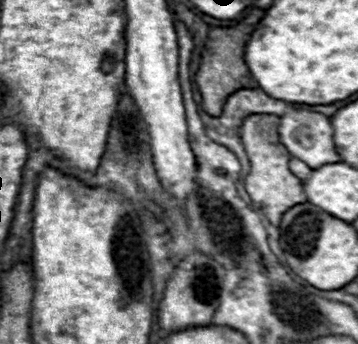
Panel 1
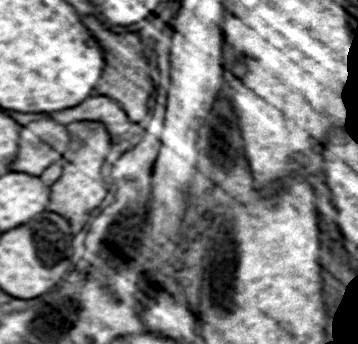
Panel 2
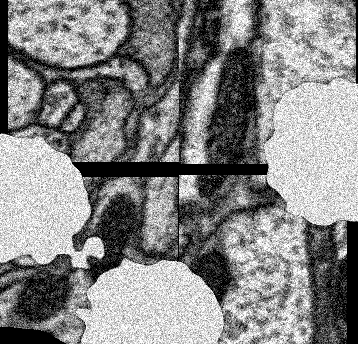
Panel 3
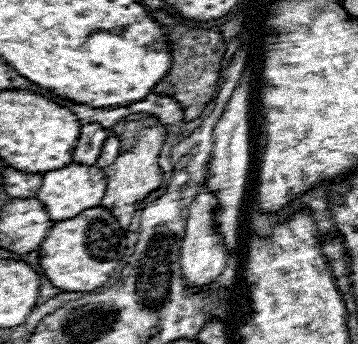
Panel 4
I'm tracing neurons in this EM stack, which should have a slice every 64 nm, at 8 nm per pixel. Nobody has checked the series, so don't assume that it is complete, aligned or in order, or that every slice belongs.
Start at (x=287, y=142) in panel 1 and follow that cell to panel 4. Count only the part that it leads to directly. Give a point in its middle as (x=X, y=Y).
(x=92, y=137)

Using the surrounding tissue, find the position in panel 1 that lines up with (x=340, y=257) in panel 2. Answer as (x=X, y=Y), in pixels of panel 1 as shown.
(x=11, y=256)

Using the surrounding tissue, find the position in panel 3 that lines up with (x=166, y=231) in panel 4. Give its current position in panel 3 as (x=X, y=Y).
(x=122, y=211)

